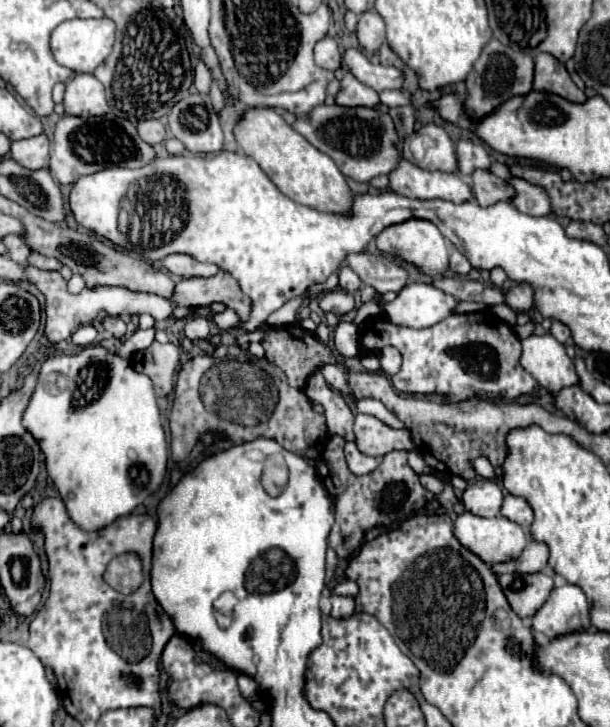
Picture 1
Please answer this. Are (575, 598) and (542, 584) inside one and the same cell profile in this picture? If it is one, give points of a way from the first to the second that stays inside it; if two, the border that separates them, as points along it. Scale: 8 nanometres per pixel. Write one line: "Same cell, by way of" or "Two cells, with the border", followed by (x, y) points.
Two cells, with the border (530, 620), (547, 602), (555, 585)

